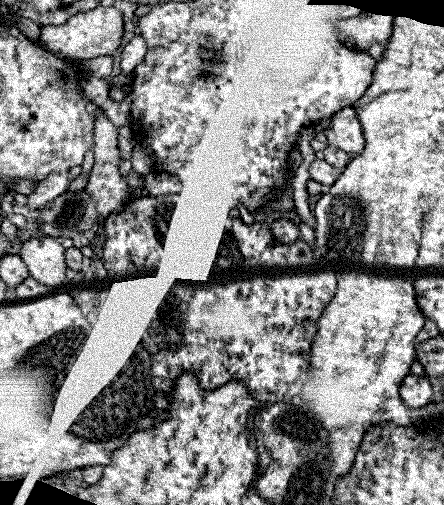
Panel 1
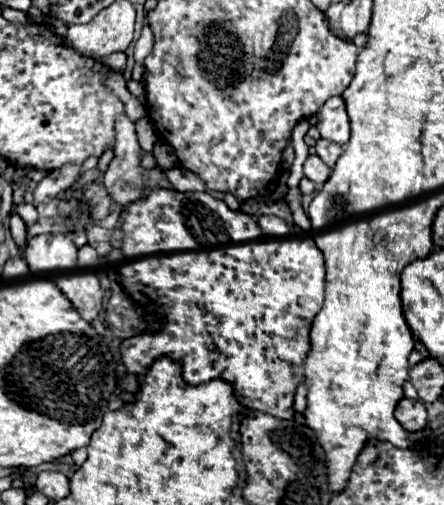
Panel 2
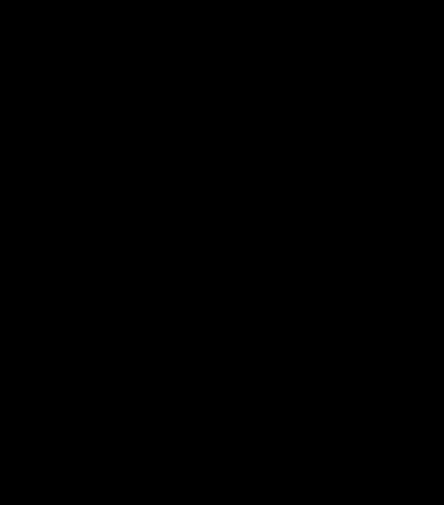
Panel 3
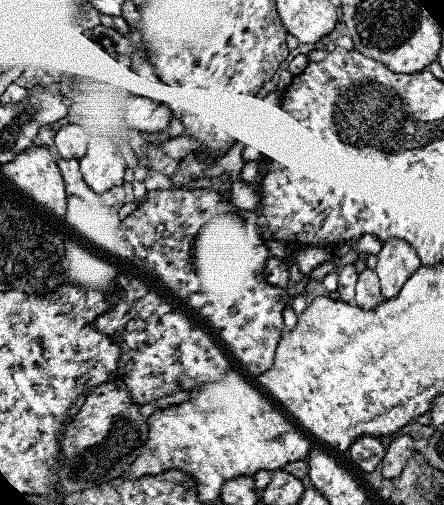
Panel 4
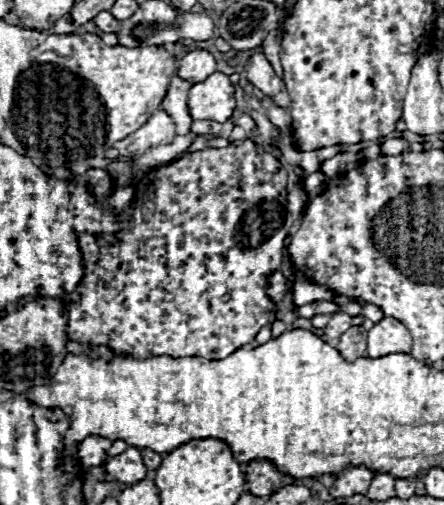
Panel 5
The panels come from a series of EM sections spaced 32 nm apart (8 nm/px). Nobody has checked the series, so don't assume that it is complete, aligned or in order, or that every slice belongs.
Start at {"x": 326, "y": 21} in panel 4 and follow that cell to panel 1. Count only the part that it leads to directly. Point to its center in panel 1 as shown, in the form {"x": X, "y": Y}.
{"x": 86, "y": 35}

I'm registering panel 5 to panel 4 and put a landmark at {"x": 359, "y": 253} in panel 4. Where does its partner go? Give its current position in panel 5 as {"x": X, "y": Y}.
{"x": 358, "y": 312}

